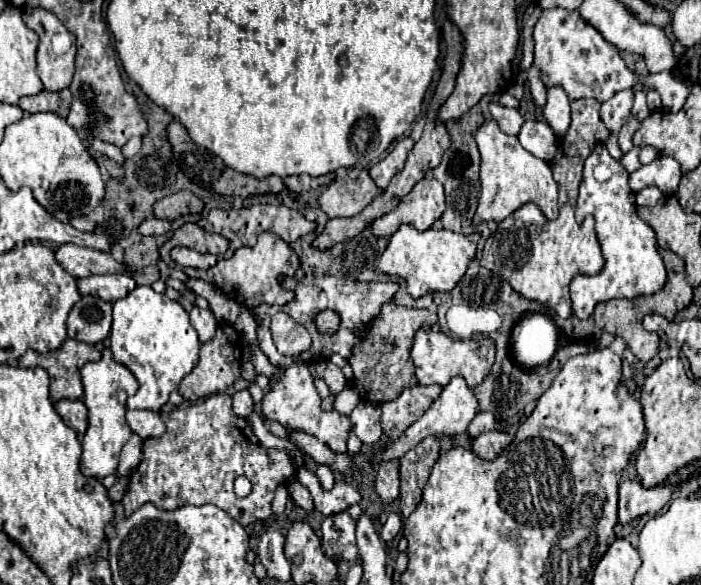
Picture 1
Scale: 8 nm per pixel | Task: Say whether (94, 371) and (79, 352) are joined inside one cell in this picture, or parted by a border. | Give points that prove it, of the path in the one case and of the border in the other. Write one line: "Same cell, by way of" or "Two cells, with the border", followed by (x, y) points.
Two cells, with the border (82, 400), (84, 384), (80, 375), (81, 368), (89, 362), (99, 361), (102, 356), (101, 348)

